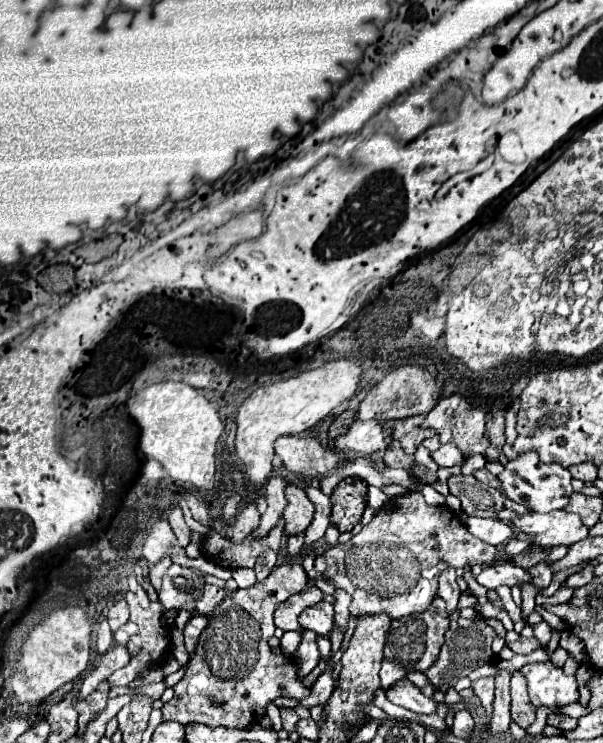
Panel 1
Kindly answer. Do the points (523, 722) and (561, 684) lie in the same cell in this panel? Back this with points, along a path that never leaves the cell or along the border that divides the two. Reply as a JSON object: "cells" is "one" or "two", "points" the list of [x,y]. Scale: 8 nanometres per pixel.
{"cells":"two","points":[[520,671],[521,675],[524,675],[524,678],[527,682],[527,693],[530,702],[532,702],[532,704],[537,708]]}

